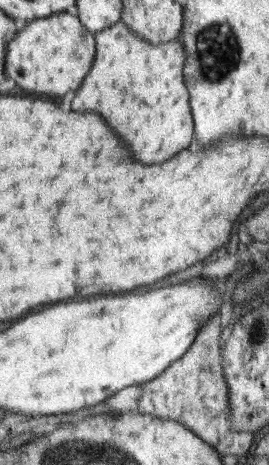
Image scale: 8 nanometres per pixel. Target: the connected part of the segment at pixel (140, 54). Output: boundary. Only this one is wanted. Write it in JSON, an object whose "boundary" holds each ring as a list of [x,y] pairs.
{"boundary":[[[120,21],[95,34],[95,52],[92,68],[72,99],[72,109],[102,115],[140,163],[164,163],[188,148],[195,127],[183,77],[184,42],[150,44]]]}

